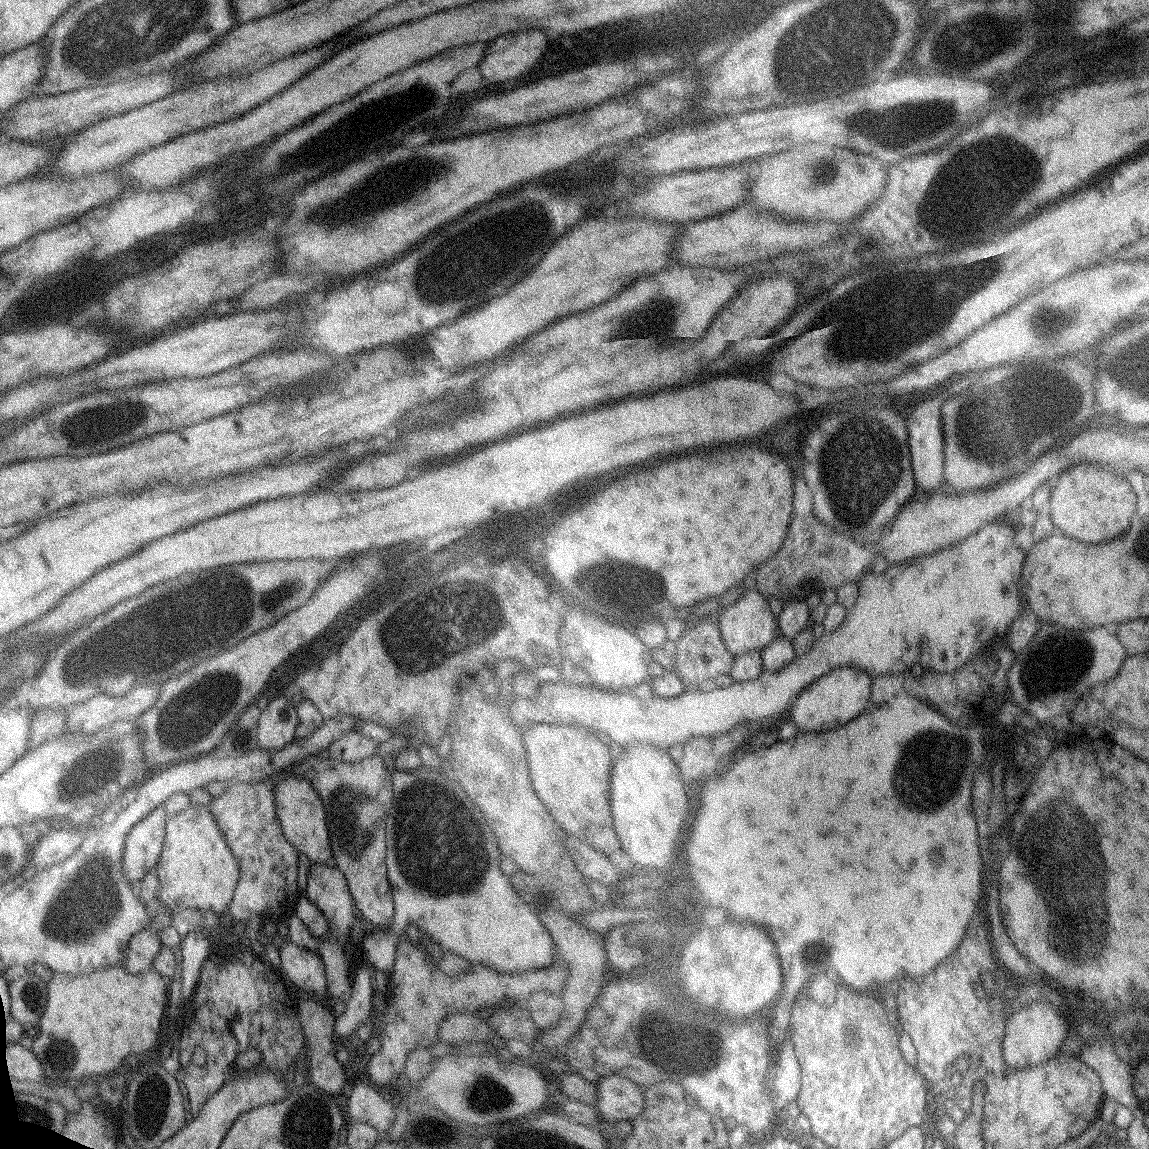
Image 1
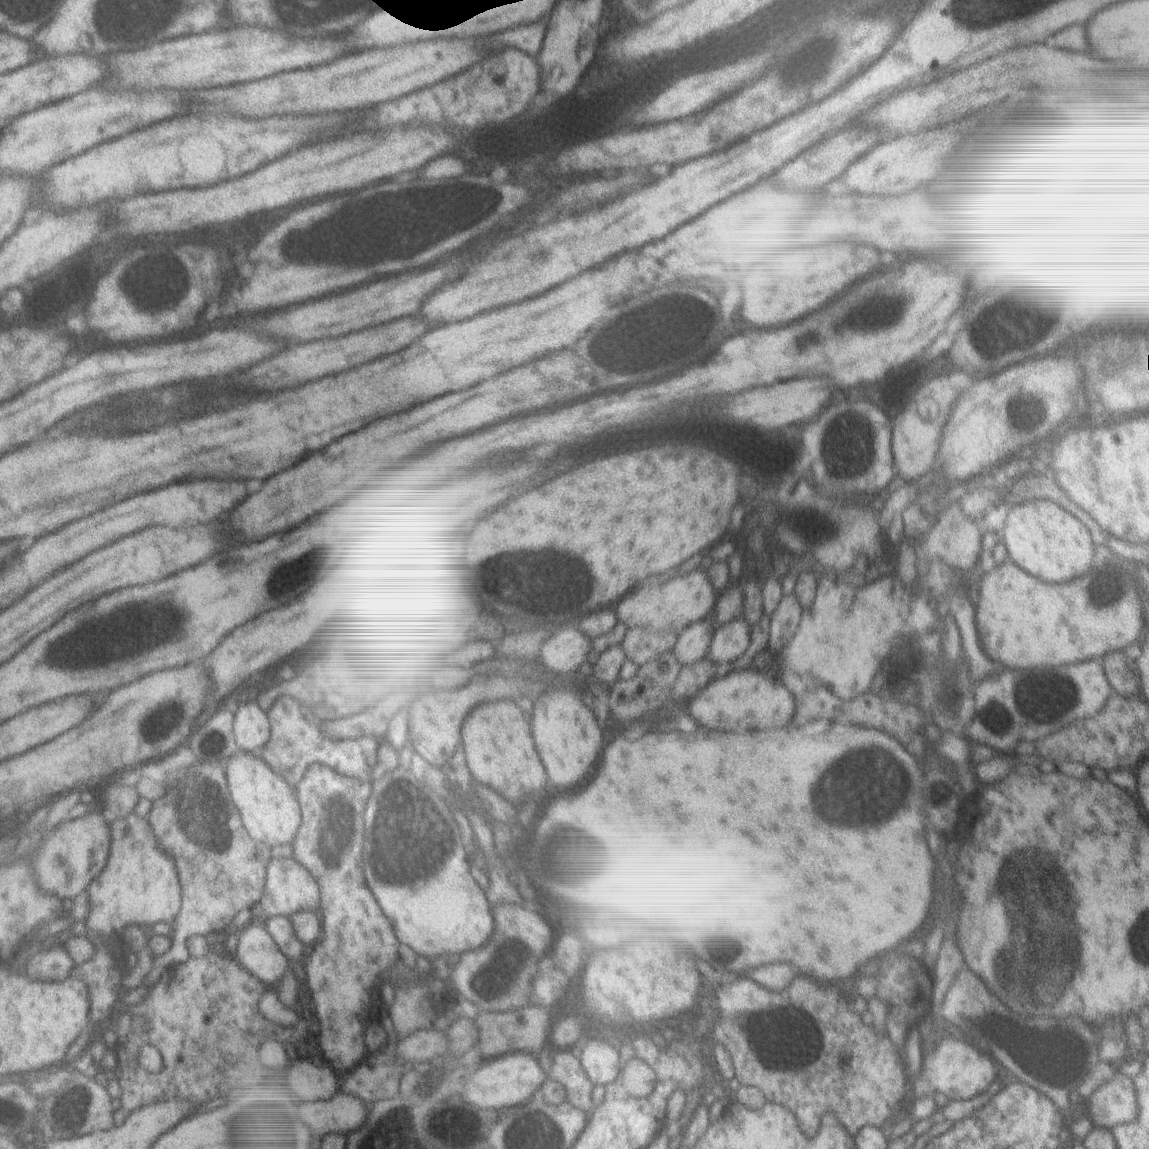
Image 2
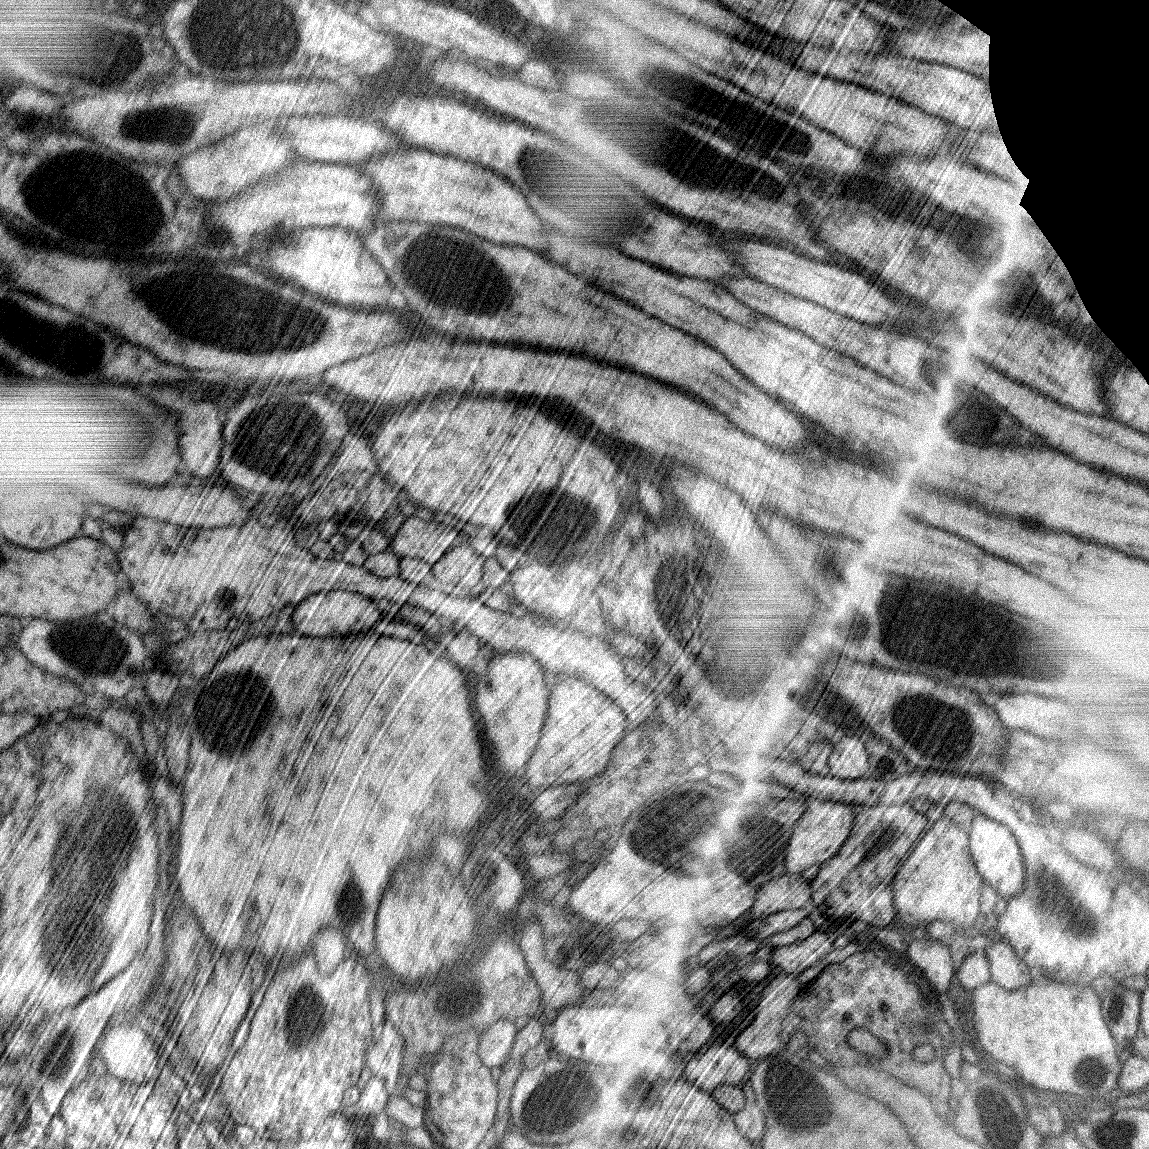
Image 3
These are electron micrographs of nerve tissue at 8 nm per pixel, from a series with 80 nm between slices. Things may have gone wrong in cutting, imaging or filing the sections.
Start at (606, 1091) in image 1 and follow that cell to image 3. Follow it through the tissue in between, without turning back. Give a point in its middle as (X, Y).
(496, 1041)

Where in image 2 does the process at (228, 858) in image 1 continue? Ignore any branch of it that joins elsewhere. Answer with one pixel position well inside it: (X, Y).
(138, 886)

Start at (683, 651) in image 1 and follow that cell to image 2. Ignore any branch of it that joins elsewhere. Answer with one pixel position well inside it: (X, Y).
(640, 646)

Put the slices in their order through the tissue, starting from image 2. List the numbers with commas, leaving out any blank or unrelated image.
2, 3, 1

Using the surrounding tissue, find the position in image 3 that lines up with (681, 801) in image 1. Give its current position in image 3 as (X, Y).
(479, 705)

